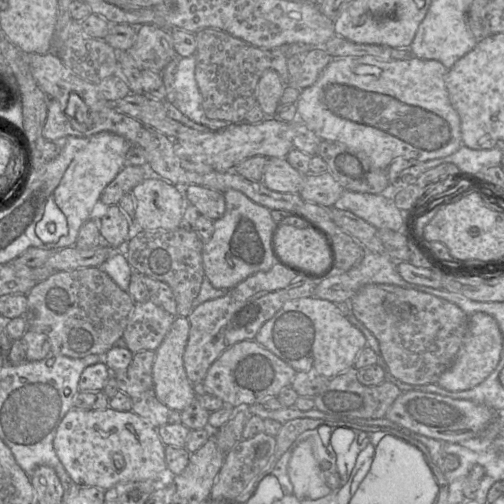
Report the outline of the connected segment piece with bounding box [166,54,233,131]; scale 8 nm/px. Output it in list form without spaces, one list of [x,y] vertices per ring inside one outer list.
[[[196,54],[179,58],[171,91],[167,94],[166,100],[190,120],[212,131],[227,128],[233,123],[206,117],[202,106],[203,98],[195,79],[195,66]]]

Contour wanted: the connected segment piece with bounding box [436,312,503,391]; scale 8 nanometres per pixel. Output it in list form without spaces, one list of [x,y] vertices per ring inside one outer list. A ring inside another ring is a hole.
[[[483,312],[469,316],[468,330],[453,364],[444,371],[436,382],[449,391],[471,389],[483,382],[497,367],[503,349],[503,336],[496,320]]]

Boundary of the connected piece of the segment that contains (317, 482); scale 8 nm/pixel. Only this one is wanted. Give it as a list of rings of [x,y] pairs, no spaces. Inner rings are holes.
[[[303,440],[292,449],[288,463],[288,475],[298,500],[317,499],[332,490],[326,484],[326,476],[316,461],[310,440]]]

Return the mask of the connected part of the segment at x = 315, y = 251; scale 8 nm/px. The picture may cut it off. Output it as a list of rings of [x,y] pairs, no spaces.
[[[284,225],[275,230],[272,241],[278,260],[307,274],[318,275],[329,263],[328,248],[312,229]]]

